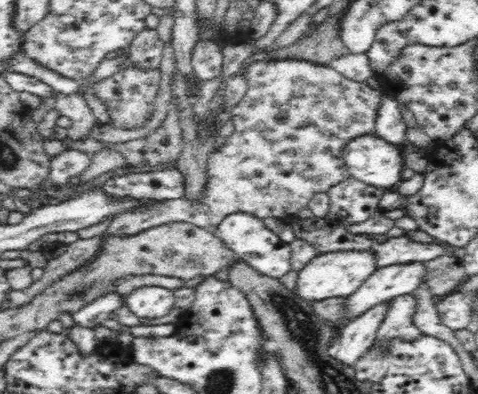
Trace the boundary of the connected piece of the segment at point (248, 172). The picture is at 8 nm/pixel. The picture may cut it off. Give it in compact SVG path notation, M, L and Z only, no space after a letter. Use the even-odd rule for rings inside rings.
M255 56L246 66L246 70L242 74L247 81L247 90L244 97L233 106L228 112L234 123L233 133L227 137L226 142L218 149L212 152L208 157L208 167L206 167L206 187L204 193L198 201L190 201L188 199L166 199L166 201L152 200L150 206L143 206L138 210L121 214L116 216L110 222L108 229L103 235L136 235L150 227L157 225L164 225L170 222L186 222L191 223L202 228L216 227L226 216L232 213L243 212L258 218L268 219L268 217L275 217L284 221L292 221L296 218L296 214L308 206L312 206L314 195L327 192L332 186L343 182L351 175L345 167L344 163L344 146L352 139L360 137L360 135L374 134L376 125L377 111L381 102L381 97L385 92L382 89L376 90L368 86L366 82L358 82L347 79L338 71L331 69L327 65L317 65L316 63L309 63L302 59L278 59L278 61L264 61L261 56Z

